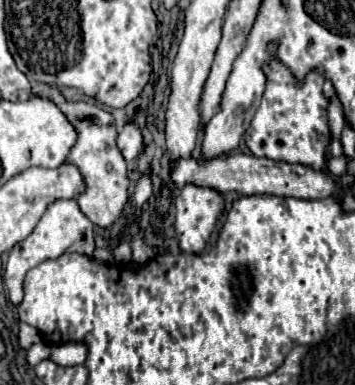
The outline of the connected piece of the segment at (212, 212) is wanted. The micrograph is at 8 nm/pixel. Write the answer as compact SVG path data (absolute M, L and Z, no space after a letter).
M185 185L175 199L175 233L183 253L201 253L223 211L217 191Z

